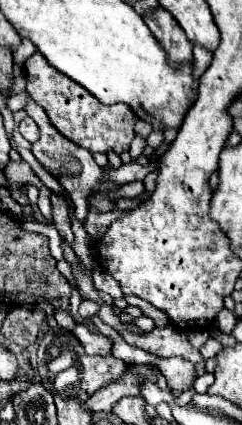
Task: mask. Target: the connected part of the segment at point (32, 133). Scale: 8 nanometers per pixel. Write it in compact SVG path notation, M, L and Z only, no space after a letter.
M26 117L26 119L18 125L18 129L20 129L20 133L22 133L22 137L24 137L26 141L34 143L34 141L38 139L38 125L34 123L34 119Z

